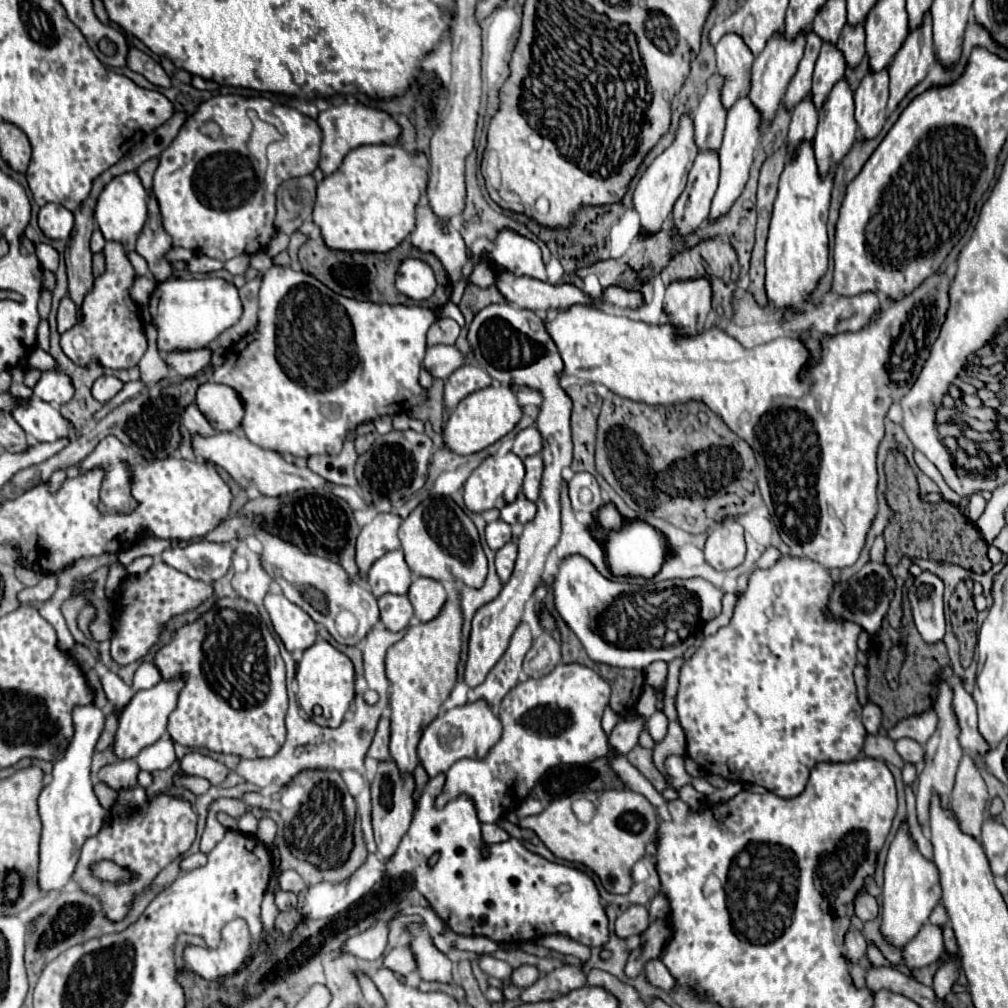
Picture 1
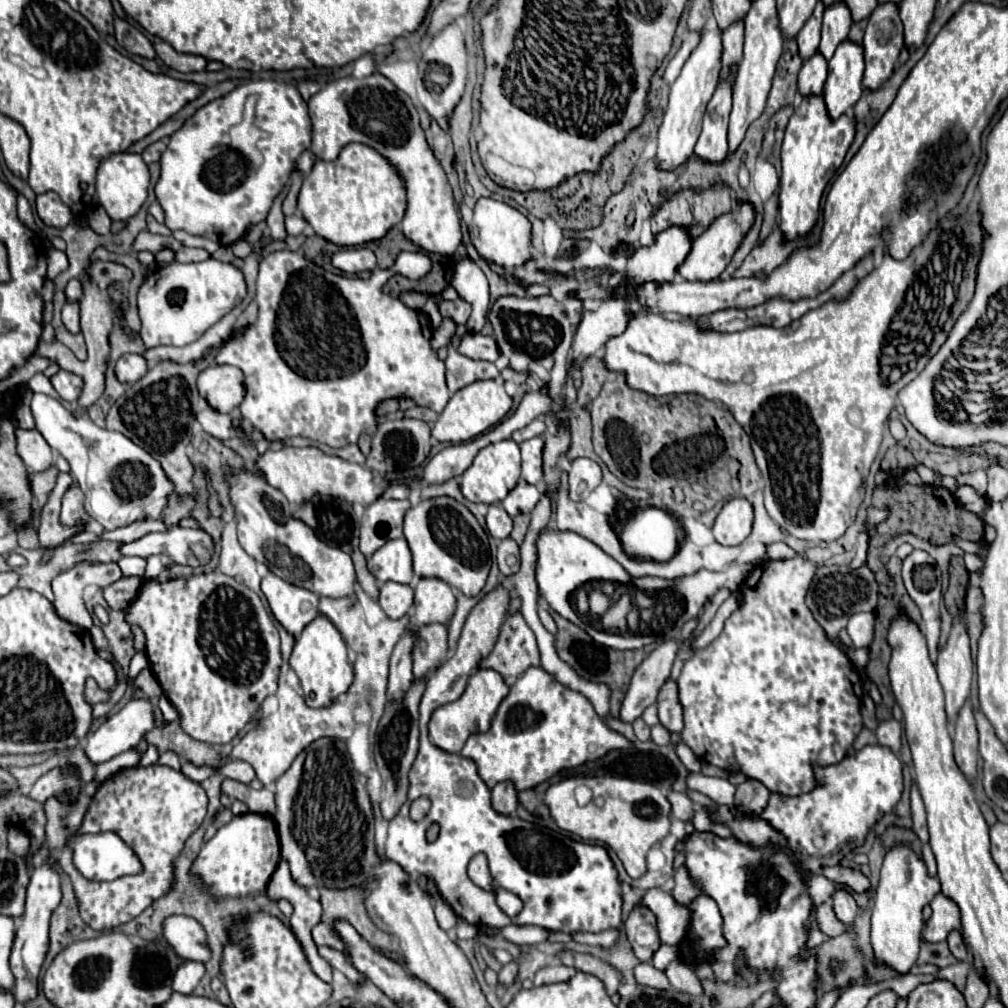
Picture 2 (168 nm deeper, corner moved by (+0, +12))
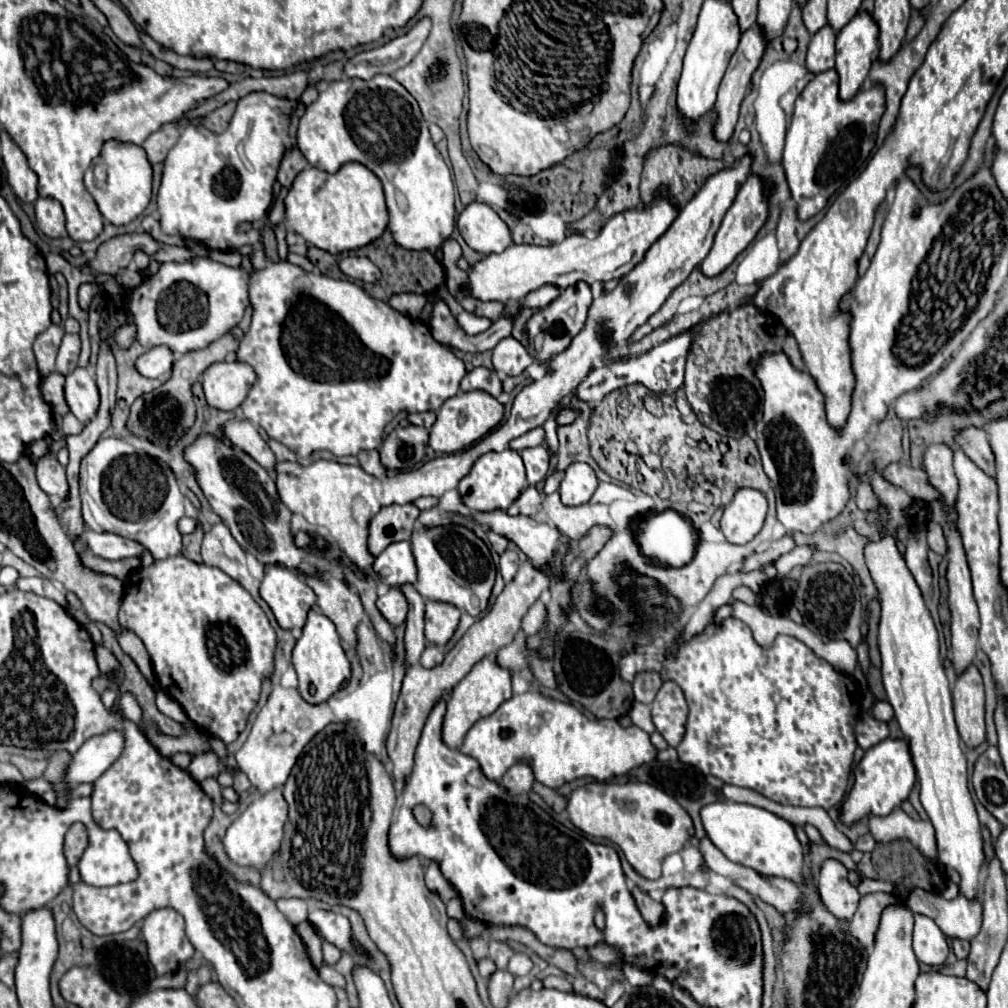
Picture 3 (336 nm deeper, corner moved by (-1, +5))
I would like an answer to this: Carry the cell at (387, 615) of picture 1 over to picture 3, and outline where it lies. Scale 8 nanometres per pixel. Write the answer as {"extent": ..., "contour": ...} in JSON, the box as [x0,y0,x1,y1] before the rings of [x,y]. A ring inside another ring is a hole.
{"extent":[377,588,407,626],"contour":[[[389,588],[383,596],[379,596],[377,608],[391,626],[399,626],[407,618],[407,600],[397,588]]]}

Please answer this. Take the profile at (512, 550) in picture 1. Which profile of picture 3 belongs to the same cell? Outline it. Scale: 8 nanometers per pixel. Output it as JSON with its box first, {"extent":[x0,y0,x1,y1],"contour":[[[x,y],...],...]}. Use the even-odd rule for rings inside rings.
{"extent":[501,550,519,582],"contour":[[[507,550],[501,554],[501,574],[505,582],[511,582],[519,568],[519,556],[513,550]]]}

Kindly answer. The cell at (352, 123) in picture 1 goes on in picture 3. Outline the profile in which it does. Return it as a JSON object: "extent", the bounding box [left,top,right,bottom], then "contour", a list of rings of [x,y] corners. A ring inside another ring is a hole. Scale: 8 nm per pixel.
{"extent":[295,76,455,252],"contour":[[[393,76],[329,82],[327,90],[305,108],[295,142],[307,162],[323,172],[333,174],[347,162],[367,166],[383,184],[389,230],[403,248],[435,252],[451,236],[455,228],[451,172],[429,136],[417,100]]]}

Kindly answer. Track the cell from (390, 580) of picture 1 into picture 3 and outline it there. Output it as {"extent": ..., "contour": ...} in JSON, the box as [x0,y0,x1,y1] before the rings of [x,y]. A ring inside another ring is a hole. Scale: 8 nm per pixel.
{"extent":[373,542,415,586],"contour":[[[395,542],[389,544],[373,564],[377,578],[387,586],[399,584],[413,584],[415,582],[415,558],[411,556],[409,542]]]}

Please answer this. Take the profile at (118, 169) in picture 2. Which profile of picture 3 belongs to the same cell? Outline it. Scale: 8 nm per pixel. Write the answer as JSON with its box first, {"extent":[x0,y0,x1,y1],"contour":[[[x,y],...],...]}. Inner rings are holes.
{"extent":[85,140,151,224],"contour":[[[107,140],[101,154],[85,172],[85,188],[95,198],[103,218],[111,224],[129,224],[147,208],[151,200],[151,164],[137,144]]]}

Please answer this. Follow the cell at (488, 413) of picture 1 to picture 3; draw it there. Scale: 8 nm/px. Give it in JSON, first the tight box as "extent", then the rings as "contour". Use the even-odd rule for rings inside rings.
{"extent":[429,392,503,454],"contour":[[[459,392],[453,398],[445,400],[445,404],[437,410],[437,420],[431,428],[429,446],[439,454],[455,454],[463,448],[471,446],[473,442],[481,440],[489,430],[493,430],[503,420],[503,404],[497,402],[487,392]]]}

